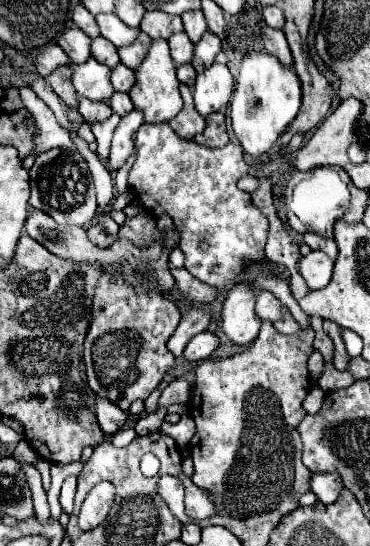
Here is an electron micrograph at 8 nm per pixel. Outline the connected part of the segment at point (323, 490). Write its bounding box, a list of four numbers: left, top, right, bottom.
[310,474,344,504]

